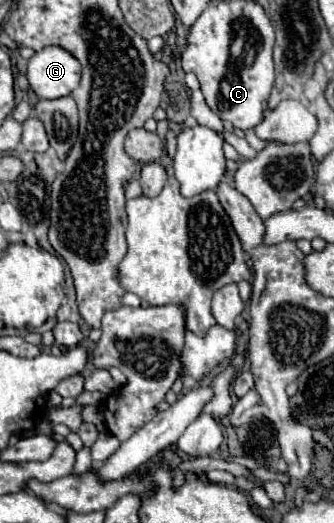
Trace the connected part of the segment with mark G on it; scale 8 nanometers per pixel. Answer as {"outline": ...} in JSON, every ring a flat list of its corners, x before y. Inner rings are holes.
{"outline":[[46,47,28,61,28,81,40,99,70,95,80,83,82,67,72,53,62,47]]}

